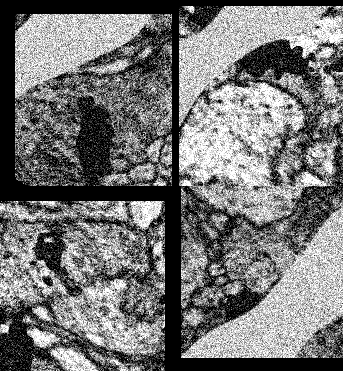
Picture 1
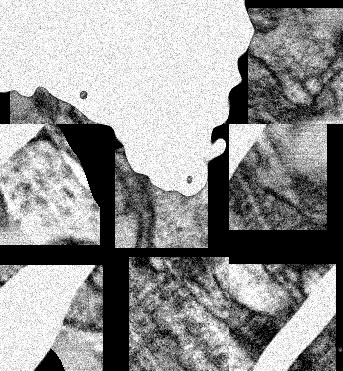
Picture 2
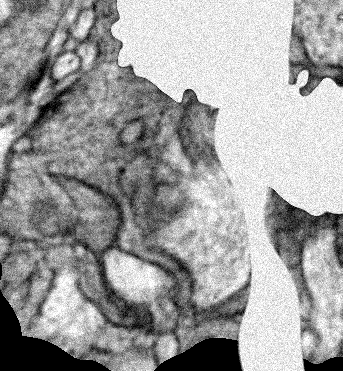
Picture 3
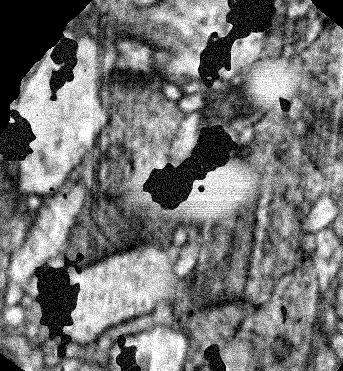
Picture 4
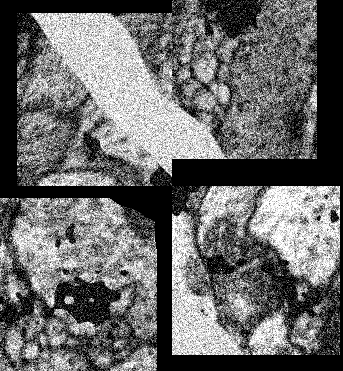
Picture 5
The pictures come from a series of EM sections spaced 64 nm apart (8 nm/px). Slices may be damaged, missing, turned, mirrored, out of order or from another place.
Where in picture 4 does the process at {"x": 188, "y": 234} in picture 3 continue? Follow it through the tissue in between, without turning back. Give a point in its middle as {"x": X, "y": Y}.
{"x": 86, "y": 303}

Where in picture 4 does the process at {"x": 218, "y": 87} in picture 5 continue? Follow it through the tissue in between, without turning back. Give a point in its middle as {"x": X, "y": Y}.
{"x": 324, "y": 211}

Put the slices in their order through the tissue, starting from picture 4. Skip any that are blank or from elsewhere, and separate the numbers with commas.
4, 2, 3, 1, 5

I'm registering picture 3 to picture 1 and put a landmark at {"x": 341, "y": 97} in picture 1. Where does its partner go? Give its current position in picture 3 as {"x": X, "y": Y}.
{"x": 194, "y": 337}

